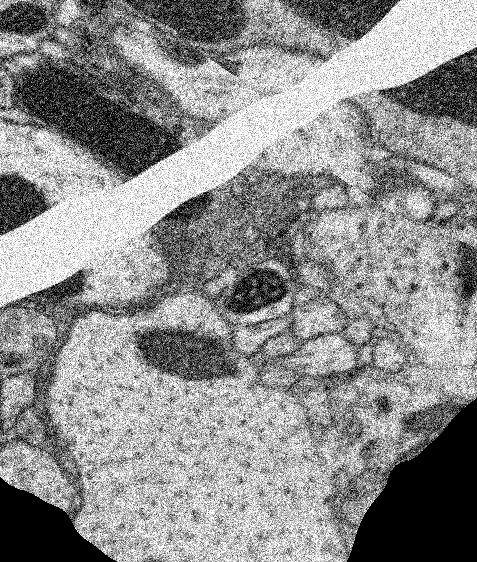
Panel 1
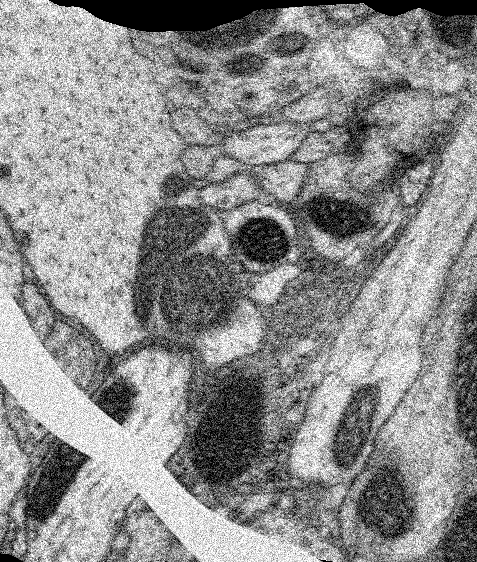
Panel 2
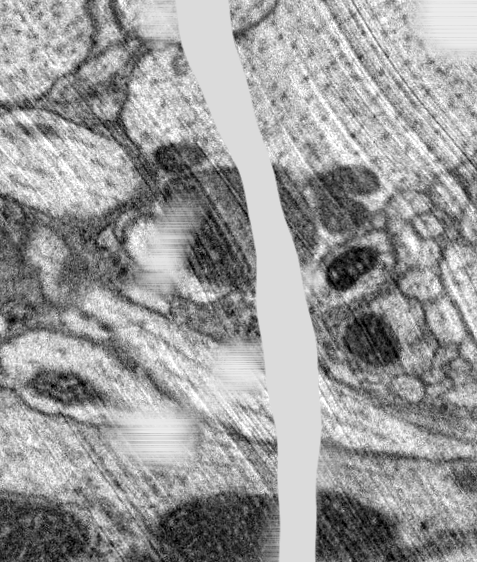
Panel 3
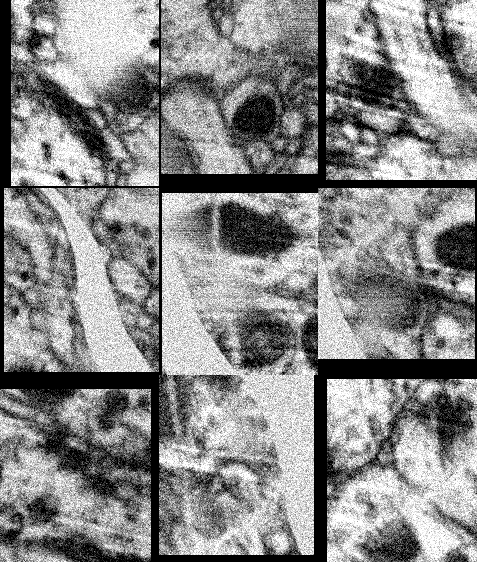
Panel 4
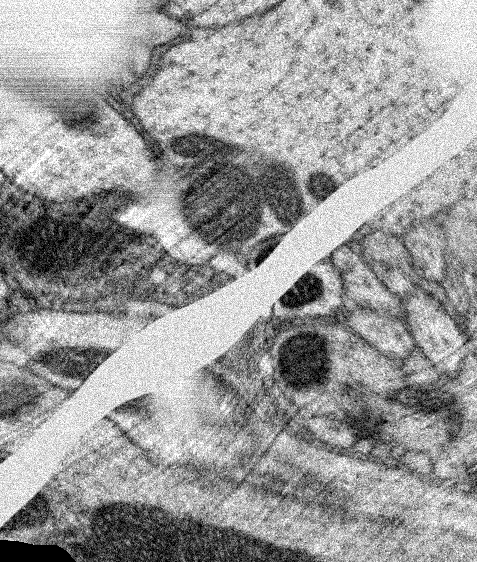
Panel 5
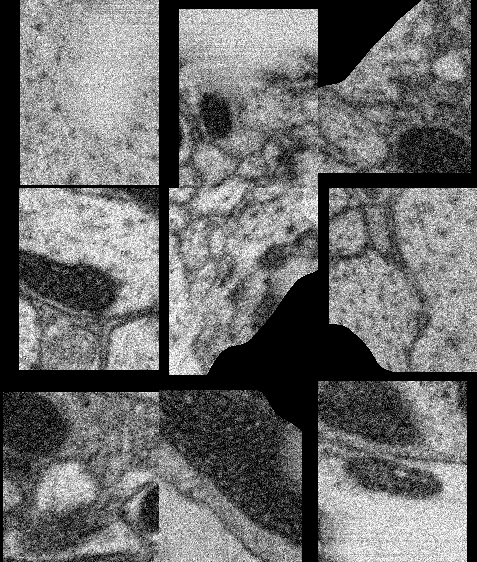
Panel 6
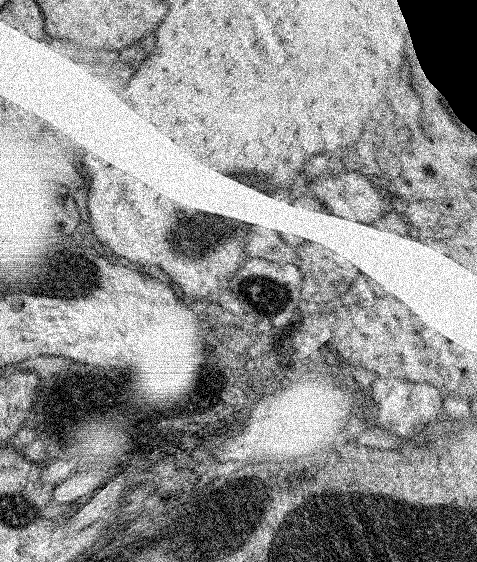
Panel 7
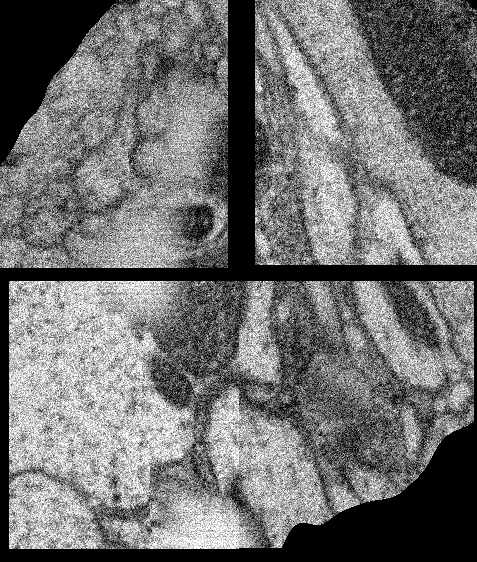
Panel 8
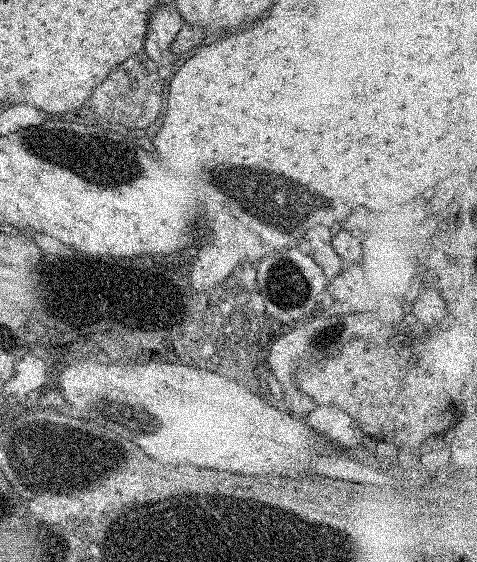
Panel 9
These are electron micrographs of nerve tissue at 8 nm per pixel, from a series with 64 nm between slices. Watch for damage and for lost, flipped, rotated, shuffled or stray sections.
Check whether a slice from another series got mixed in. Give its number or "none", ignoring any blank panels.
4

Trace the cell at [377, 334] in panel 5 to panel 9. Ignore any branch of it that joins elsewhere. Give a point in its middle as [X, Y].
[349, 293]

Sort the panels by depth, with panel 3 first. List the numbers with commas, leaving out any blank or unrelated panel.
3, 8, 5, 2, 6, 9, 1, 7

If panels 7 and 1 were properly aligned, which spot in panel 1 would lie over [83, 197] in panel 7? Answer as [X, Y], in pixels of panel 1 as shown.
[59, 360]

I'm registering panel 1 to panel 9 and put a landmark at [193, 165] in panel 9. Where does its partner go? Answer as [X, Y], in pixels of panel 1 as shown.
[109, 326]

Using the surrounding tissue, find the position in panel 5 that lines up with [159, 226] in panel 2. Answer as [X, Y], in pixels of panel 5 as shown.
[277, 166]

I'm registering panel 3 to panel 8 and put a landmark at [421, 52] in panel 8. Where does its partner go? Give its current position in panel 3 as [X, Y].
[324, 529]

